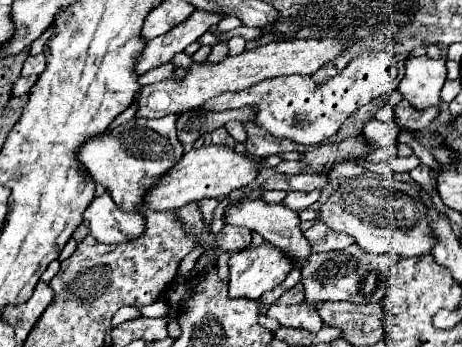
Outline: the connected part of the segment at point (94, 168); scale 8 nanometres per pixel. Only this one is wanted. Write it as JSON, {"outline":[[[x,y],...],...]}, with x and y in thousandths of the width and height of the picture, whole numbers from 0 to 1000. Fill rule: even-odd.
{"outline":[[[359,331],[351,343],[294,337],[242,378],[182,406],[165,435],[165,458],[199,522],[242,562],[264,608],[303,608],[303,579],[316,550],[398,447],[398,429],[381,401],[381,343],[385,331]],[[329,487],[342,493],[333,510],[325,504]]]}

